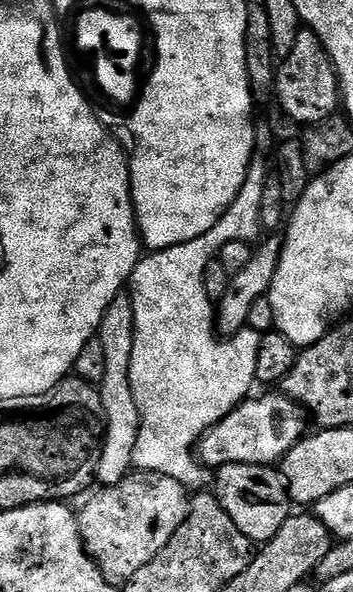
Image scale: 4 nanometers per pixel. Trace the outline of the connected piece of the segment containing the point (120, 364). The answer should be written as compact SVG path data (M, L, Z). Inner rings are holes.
M120 293L109 305L109 309L105 309L105 317L97 332L101 345L105 345L105 361L107 362L105 377L101 384L105 416L103 459L111 462L112 469L119 471L118 473L126 472L132 466L139 436L139 410L137 409L137 397L133 397L133 385L131 384L134 336L135 314L131 308L131 297L130 294Z

